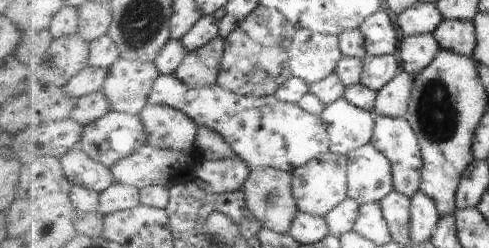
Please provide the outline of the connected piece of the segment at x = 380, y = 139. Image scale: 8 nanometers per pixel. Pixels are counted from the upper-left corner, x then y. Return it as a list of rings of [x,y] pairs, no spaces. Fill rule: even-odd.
[[[388,116],[376,117],[376,130],[372,140],[373,146],[386,154],[393,165],[394,185],[399,192],[413,198],[422,190],[425,162],[421,148],[420,135],[417,134],[412,123],[406,118]]]

